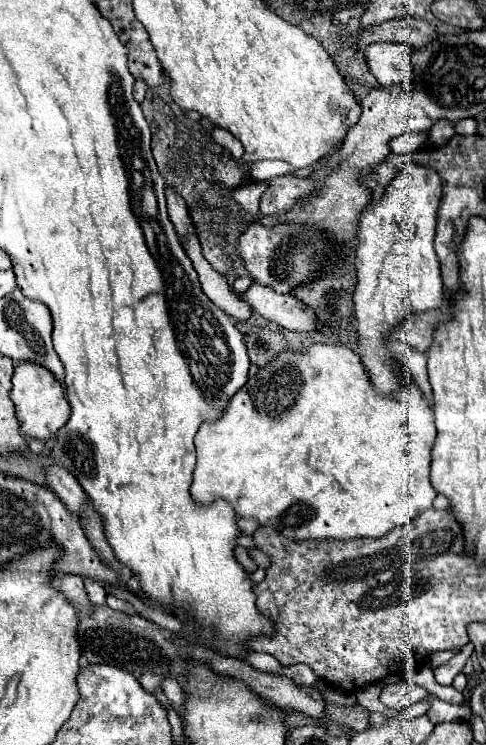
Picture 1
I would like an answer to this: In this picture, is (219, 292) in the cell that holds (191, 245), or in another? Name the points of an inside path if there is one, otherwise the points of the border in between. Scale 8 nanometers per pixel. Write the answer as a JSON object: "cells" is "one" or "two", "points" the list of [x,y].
{"cells":"one","points":[[205,271]]}

